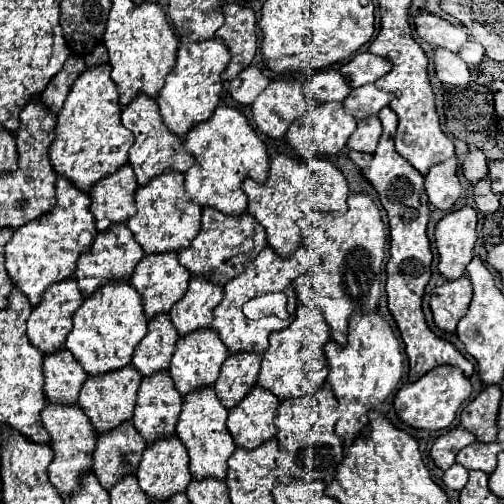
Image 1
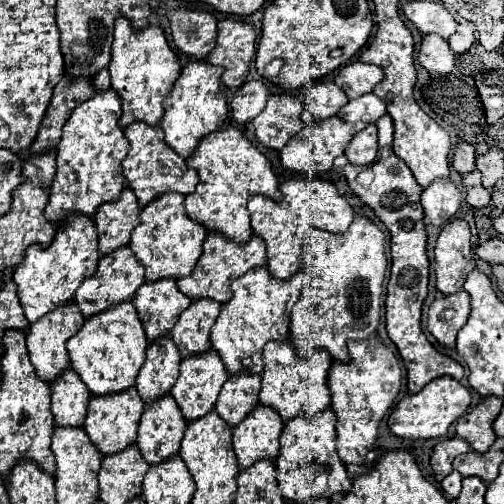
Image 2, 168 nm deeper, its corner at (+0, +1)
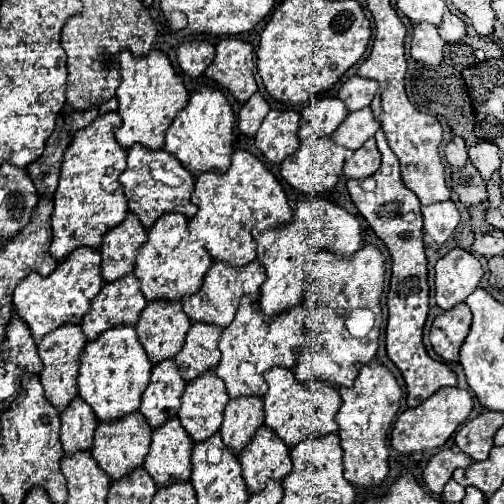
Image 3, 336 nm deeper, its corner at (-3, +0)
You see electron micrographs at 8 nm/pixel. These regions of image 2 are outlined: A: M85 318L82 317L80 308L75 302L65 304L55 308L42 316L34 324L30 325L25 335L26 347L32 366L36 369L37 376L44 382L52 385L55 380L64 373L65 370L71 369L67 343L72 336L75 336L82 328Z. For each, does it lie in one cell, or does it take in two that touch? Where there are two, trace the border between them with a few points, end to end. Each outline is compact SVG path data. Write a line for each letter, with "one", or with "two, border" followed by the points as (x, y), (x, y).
A: one

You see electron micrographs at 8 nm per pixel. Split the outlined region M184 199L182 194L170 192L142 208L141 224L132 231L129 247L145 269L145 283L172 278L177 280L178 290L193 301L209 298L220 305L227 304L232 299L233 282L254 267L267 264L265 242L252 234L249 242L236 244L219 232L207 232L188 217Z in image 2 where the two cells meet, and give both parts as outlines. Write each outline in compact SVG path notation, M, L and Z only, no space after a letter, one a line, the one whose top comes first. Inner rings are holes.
M174 192L162 194L140 211L141 224L132 231L129 247L145 269L145 283L155 282L161 278L177 280L186 277L198 263L207 231L201 224L188 217L184 199L182 194Z
M207 232L198 263L191 274L177 279L178 290L193 301L209 298L220 305L227 304L232 299L233 282L243 276L242 274L254 270L254 267L265 266L265 264L267 264L266 246L258 236L252 234L249 242L236 244L219 232Z

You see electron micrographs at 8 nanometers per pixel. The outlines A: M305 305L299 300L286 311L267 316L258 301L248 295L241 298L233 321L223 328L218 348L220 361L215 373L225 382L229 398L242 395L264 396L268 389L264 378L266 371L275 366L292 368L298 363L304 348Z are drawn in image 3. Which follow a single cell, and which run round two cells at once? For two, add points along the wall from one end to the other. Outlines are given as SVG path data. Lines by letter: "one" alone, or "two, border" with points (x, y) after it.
A: one

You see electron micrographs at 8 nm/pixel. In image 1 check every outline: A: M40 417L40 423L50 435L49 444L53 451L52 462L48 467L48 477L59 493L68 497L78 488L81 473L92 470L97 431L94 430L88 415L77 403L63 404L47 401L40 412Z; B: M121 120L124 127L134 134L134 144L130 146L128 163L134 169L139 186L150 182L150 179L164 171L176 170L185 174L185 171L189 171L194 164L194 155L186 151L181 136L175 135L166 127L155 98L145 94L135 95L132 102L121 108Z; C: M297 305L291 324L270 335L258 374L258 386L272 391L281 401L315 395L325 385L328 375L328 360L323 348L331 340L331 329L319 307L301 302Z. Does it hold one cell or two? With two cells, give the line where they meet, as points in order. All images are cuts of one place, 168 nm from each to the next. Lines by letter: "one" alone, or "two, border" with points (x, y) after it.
A: one
B: one
C: one

